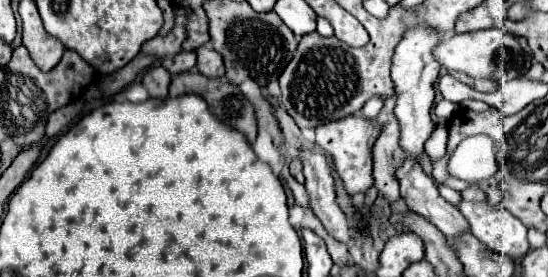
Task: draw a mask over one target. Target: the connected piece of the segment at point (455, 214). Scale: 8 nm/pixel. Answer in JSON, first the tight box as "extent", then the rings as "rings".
{"extent":[397,159,469,239],"rings":[[[409,159],[403,161],[397,169],[397,179],[401,185],[401,197],[405,199],[409,211],[425,217],[445,237],[457,239],[469,229],[469,223],[461,211],[439,195],[437,183],[423,173],[419,163]]]}

